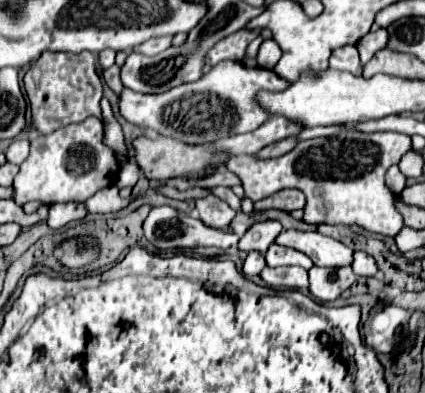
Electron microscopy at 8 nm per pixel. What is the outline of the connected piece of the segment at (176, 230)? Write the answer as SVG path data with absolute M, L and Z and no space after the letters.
M172 206L152 208L152 212L148 214L148 218L144 222L144 234L160 250L170 250L170 248L198 248L198 246L232 248L232 246L238 246L238 240L240 240L240 236L236 236L234 232L230 232L230 230L224 232L224 230L218 230L218 228L210 228L202 220L184 216L178 210L174 210Z

